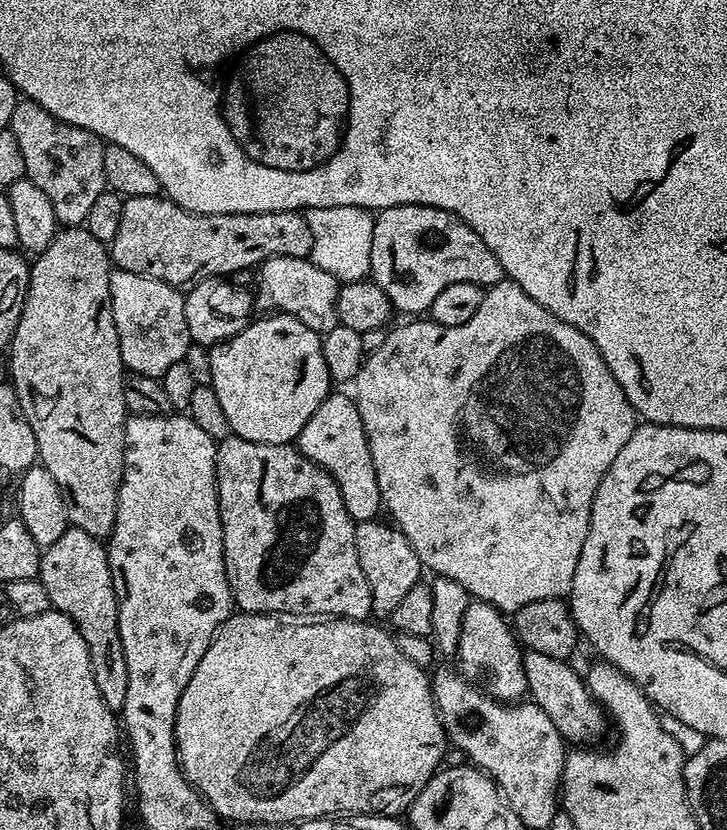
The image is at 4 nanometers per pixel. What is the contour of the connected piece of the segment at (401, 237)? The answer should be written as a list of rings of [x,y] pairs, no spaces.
[[[403,204],[381,208],[375,213],[370,266],[371,279],[386,290],[397,313],[427,313],[434,298],[438,298],[446,286],[454,286],[454,282],[491,286],[505,279],[498,258],[494,258],[486,242],[482,242],[464,220],[426,204]]]

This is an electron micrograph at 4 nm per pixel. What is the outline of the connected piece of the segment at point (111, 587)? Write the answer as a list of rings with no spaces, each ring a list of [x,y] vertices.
[[[70,526],[64,531],[62,538],[58,538],[58,542],[54,542],[49,548],[43,549],[38,579],[42,582],[42,586],[46,586],[46,592],[50,594],[52,608],[69,616],[78,626],[78,630],[88,647],[94,682],[98,686],[98,694],[102,694],[102,702],[106,702],[106,706],[112,713],[123,713],[130,674],[122,648],[122,634],[118,630],[118,610],[120,609],[118,584],[108,561],[107,547],[97,537],[86,534],[86,530]]]

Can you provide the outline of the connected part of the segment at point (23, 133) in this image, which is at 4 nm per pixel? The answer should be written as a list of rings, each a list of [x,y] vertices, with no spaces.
[[[27,98],[14,106],[11,130],[18,138],[18,147],[22,149],[22,162],[26,162],[25,177],[54,206],[57,221],[64,226],[83,225],[90,206],[94,206],[98,194],[106,190],[104,179],[105,141],[90,130],[70,126],[42,106]]]

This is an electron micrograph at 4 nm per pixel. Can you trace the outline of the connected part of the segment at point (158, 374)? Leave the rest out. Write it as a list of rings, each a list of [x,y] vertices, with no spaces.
[[[114,270],[110,274],[110,294],[125,369],[138,376],[160,380],[170,366],[183,361],[186,350],[193,343],[186,326],[185,293],[175,284]]]

